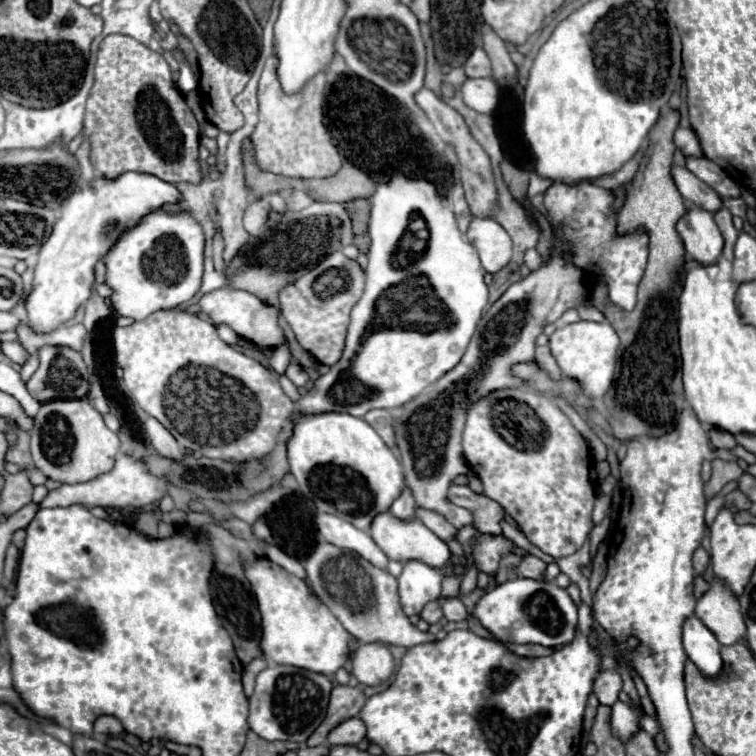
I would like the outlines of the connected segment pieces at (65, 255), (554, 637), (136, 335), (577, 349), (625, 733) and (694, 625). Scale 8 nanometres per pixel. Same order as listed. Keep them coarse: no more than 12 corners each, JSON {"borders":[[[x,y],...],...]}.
{"borders":[[[150,173],[70,193],[40,249],[26,323],[50,333],[90,297],[130,225],[182,195]],[[516,577],[472,615],[502,643],[560,647],[578,609],[556,583]],[[186,311],[114,329],[134,401],[188,451],[272,453],[278,373]],[[608,321],[558,327],[550,349],[562,373],[602,399],[618,335]],[[612,705],[612,731],[622,741],[640,729],[638,709]],[[698,617],[686,619],[682,643],[702,675],[722,671],[720,643]]]}

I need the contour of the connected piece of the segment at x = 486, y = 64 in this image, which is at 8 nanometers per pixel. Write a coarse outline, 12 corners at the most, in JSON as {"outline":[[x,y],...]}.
{"outline":[[482,47],[466,59],[466,77],[490,77],[490,59]]}

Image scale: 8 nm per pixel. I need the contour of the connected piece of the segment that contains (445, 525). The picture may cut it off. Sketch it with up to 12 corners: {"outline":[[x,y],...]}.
{"outline":[[416,509],[416,517],[444,541],[456,541],[458,529],[442,515]]}

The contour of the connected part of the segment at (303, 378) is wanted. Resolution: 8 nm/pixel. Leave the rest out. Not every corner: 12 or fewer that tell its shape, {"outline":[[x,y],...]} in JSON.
{"outline":[[290,363],[286,375],[298,387],[308,383],[308,373],[296,363]]}

